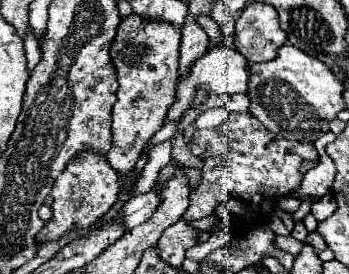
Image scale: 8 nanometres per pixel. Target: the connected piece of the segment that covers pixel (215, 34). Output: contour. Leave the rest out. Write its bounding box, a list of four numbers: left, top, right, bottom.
[197,16,223,44]

